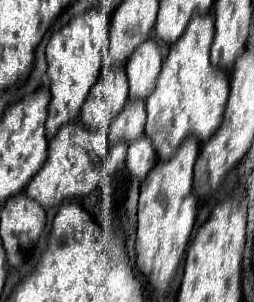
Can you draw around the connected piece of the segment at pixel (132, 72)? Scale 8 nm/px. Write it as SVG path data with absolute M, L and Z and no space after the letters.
M146 40L142 42L142 46L138 46L138 50L134 50L134 54L126 62L126 76L132 100L144 100L154 90L160 66L162 54L154 40Z

